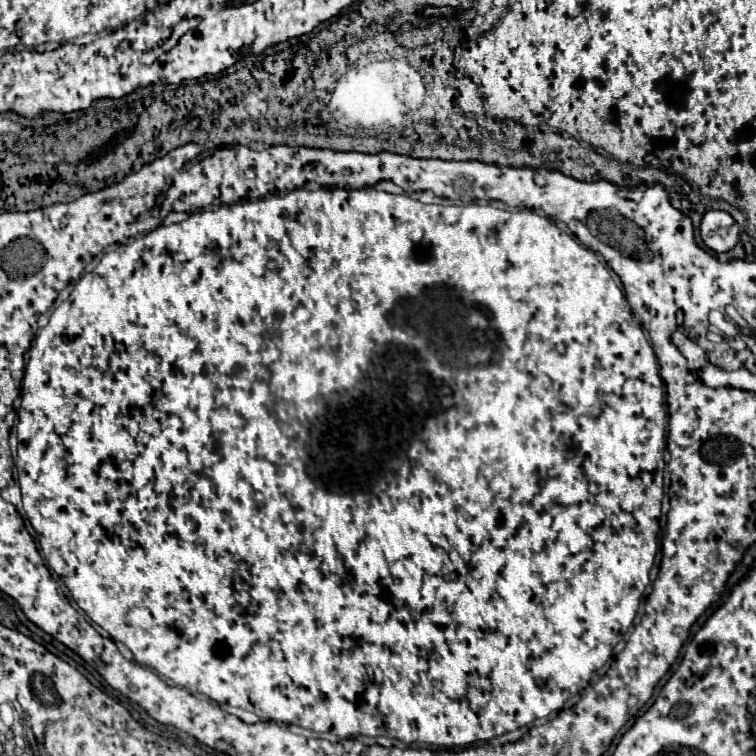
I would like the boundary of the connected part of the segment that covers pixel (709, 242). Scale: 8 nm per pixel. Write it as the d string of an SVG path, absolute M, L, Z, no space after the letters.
M709 210L701 220L701 240L713 252L729 252L739 242L739 224L731 218L731 214L721 210Z

